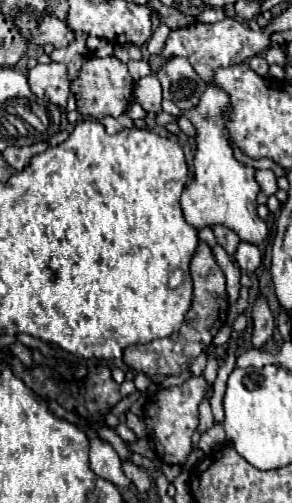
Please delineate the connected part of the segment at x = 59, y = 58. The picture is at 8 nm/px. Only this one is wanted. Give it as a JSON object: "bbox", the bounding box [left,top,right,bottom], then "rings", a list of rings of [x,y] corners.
{"bbox":[49,37,89,81],"rings":[[[79,37],[77,41],[73,41],[65,49],[55,49],[49,57],[51,57],[51,61],[65,63],[67,65],[67,71],[69,71],[69,79],[73,81],[77,77],[77,71],[81,69],[81,65],[89,57],[89,51],[85,47],[85,37]]]}

